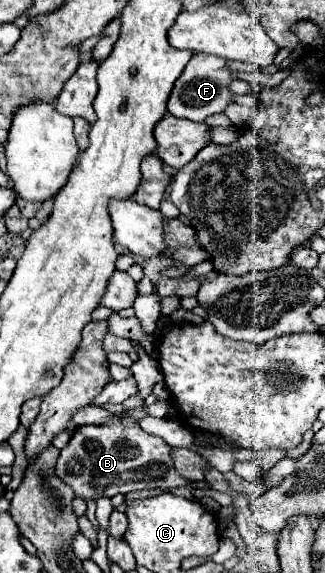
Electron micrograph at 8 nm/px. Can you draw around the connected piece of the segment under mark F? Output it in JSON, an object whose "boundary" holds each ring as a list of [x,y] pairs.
{"boundary":[[[196,53],[192,55],[192,59],[188,61],[186,69],[182,71],[182,75],[178,77],[178,81],[174,83],[170,101],[168,101],[168,113],[180,119],[188,119],[188,121],[202,121],[208,115],[214,113],[224,113],[224,109],[232,103],[232,93],[228,89],[228,85],[234,81],[232,71],[228,69],[226,63],[220,65],[220,69],[210,69],[210,65],[202,65],[202,59],[196,61]]]}

